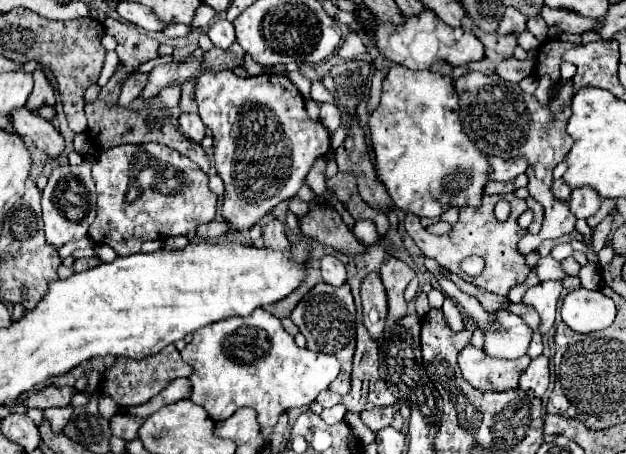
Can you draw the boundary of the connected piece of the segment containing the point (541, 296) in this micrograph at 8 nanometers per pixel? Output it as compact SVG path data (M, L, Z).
M542 281L536 287L530 287L524 295L524 303L536 307L540 315L540 329L538 333L546 335L550 327L554 325L556 315L556 303L562 295L562 283L560 281Z

